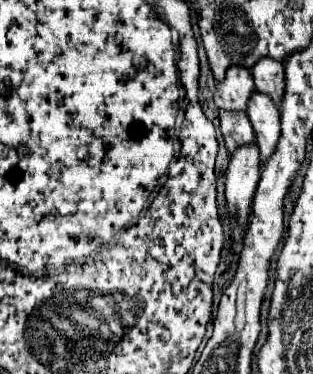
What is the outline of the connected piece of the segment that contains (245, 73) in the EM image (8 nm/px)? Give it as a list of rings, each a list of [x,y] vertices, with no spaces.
[[[230,66],[226,78],[216,86],[214,102],[220,110],[246,112],[254,92],[256,88],[250,70],[244,70],[240,66]]]

